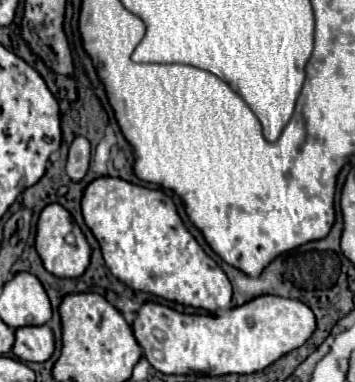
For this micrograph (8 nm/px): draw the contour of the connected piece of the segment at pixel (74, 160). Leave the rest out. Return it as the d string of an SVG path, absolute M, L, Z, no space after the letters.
M76 136L68 150L68 162L66 172L72 180L82 180L88 170L88 162L82 162L82 136Z

